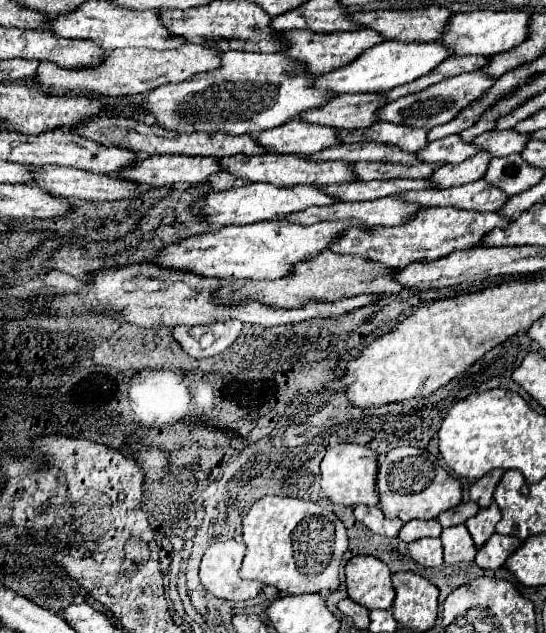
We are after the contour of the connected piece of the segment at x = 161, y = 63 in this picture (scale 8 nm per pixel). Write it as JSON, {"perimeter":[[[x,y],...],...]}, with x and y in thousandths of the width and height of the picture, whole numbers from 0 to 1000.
{"perimeter":[[[339,66],[324,79],[280,82],[273,76],[225,76],[214,82],[200,82],[200,95],[192,95],[185,107],[156,107],[148,114],[126,114],[119,107],[104,107],[104,101],[75,98],[75,107],[68,111],[64,126],[75,133],[79,142],[97,142],[104,148],[152,145],[163,152],[244,152],[244,148],[266,148],[299,133],[335,130],[357,117],[397,111],[397,107],[405,107],[401,82],[390,82],[386,76],[375,76],[368,70]]]}

